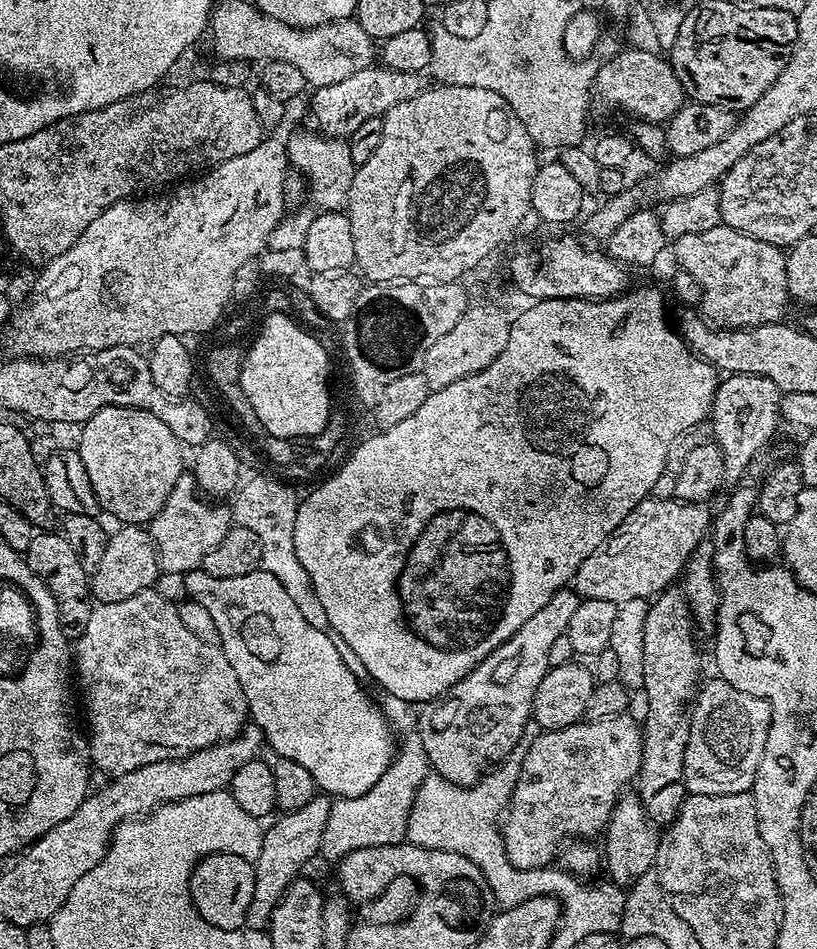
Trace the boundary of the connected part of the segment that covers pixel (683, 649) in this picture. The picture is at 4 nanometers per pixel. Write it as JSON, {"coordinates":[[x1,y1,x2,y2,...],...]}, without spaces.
{"coordinates":[[665,590,648,605,646,630,642,630,642,650,644,651,644,682,642,693,648,699,648,713,642,716,644,749,638,777,638,795,646,814,657,826,667,826,676,819,685,798,684,763,686,762,686,742,690,734,689,708,698,692,700,680,700,652,696,649,696,640,692,637,694,629,693,614,680,590]]}

